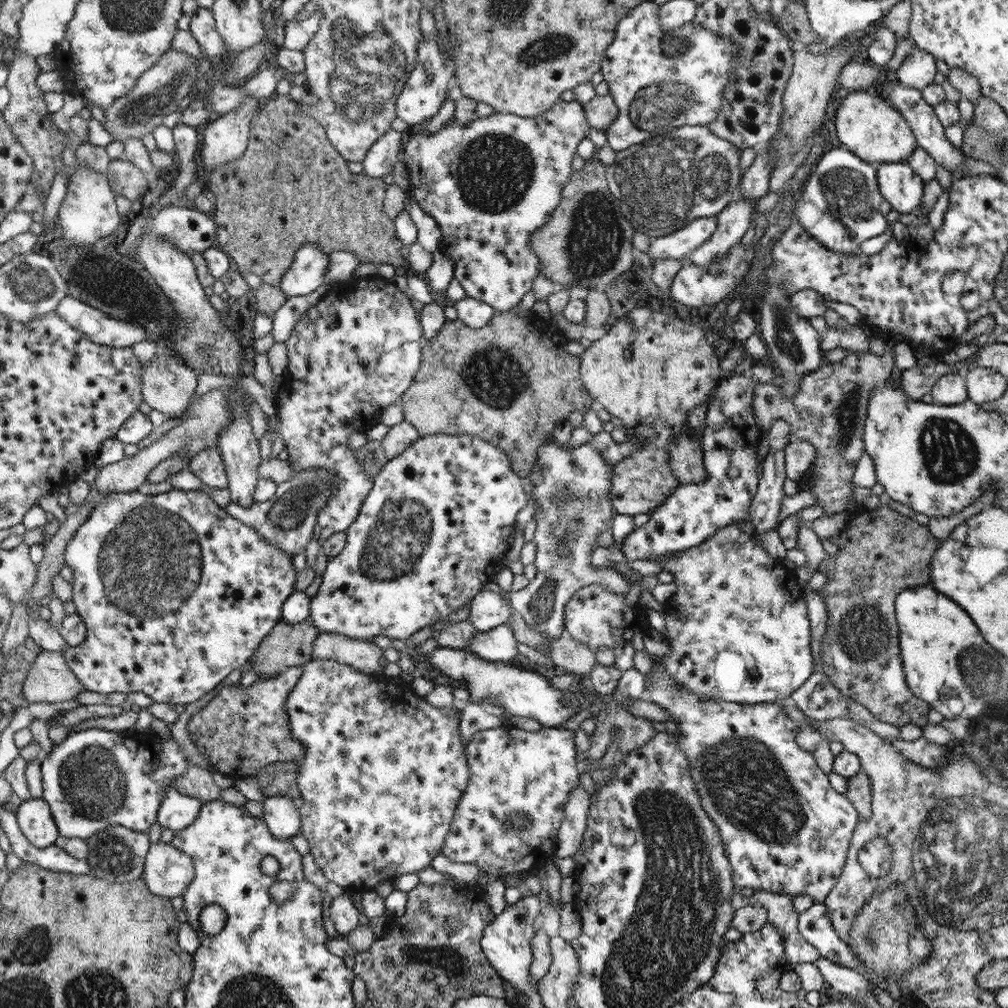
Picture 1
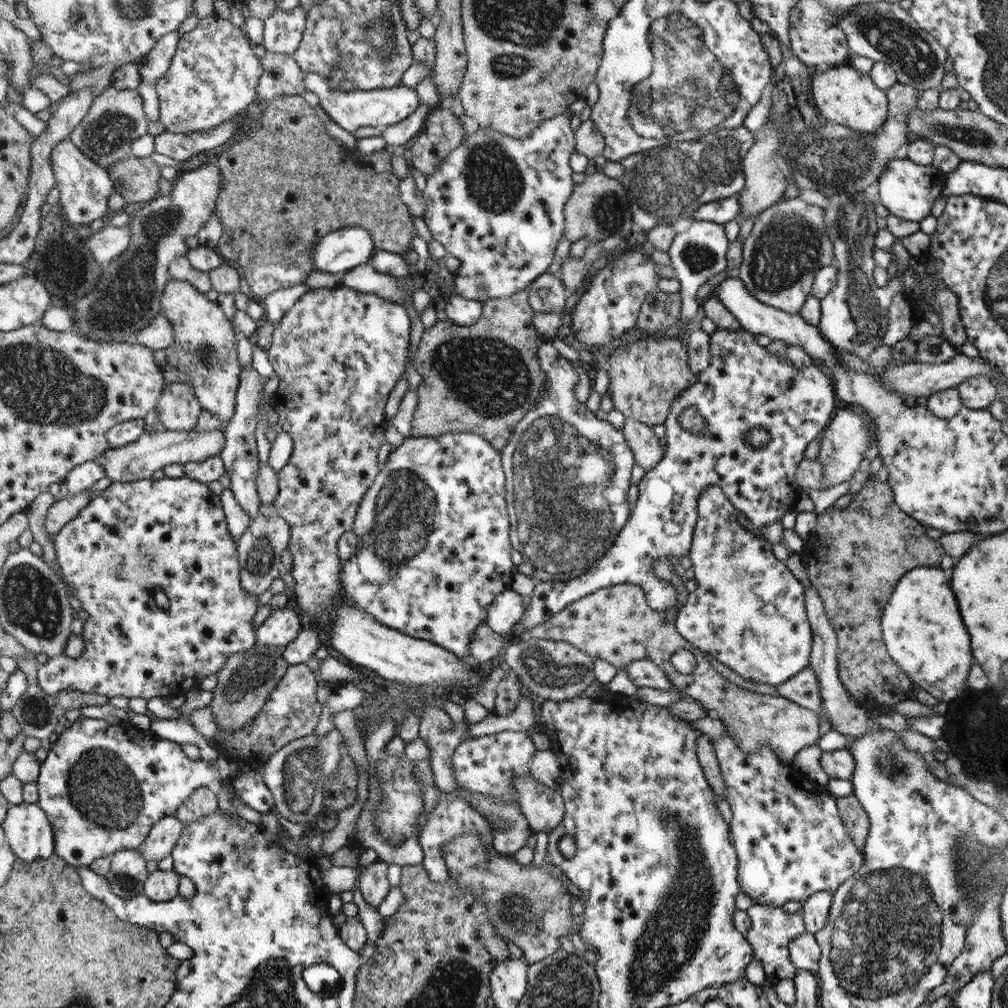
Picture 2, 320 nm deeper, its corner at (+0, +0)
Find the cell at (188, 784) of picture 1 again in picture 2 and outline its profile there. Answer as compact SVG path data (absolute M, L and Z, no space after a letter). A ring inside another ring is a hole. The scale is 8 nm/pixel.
M204 786L197 788L174 815L182 824L188 825L200 820L203 816L216 812L218 806L219 799L215 788L213 786Z

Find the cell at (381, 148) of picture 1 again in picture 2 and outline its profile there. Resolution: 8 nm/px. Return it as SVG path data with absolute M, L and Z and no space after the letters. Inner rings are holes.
M421 101L418 110L412 112L407 119L383 128L382 136L386 145L393 146L393 148L402 145L409 146L424 126L425 119L430 113L428 107L428 104Z

